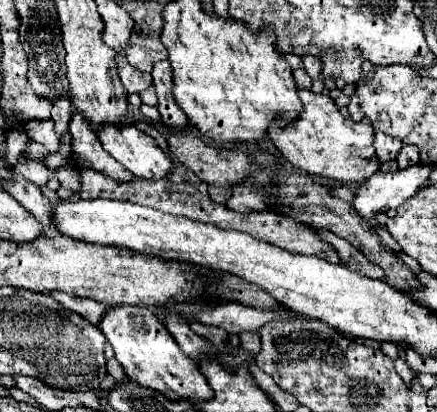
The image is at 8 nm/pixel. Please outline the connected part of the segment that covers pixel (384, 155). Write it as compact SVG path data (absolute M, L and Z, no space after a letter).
M376 132L374 136L374 148L376 148L376 156L380 162L388 162L388 160L394 160L400 152L404 144L394 138L394 136L386 136L384 132Z

